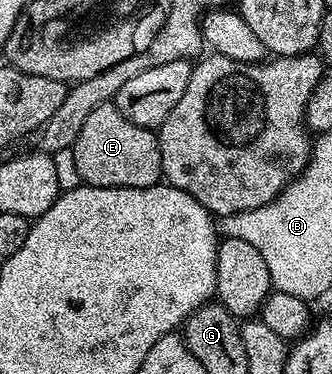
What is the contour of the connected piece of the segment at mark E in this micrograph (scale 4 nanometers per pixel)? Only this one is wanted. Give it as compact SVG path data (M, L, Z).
M113 102L96 106L88 114L80 134L76 134L72 155L79 181L93 188L151 188L163 179L157 135L149 128L136 126L136 122L128 122Z

